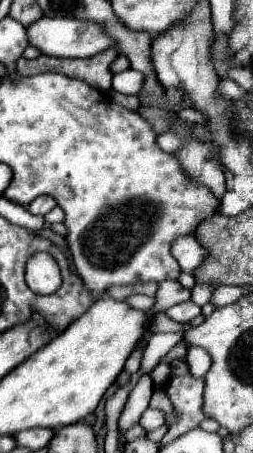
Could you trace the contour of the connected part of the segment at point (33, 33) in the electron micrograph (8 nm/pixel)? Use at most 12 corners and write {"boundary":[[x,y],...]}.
{"boundary":[[42,16],[28,44],[54,58],[90,58],[112,46],[98,24]]}

